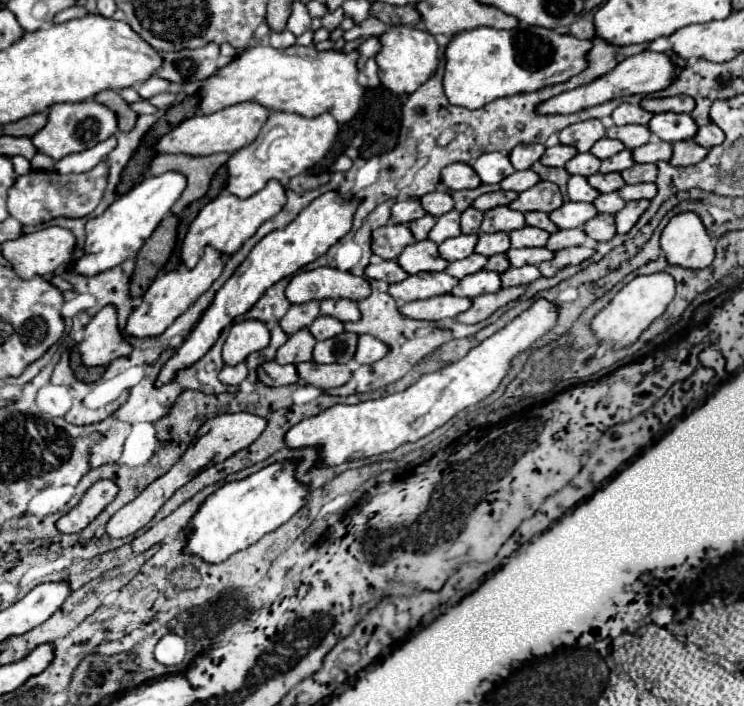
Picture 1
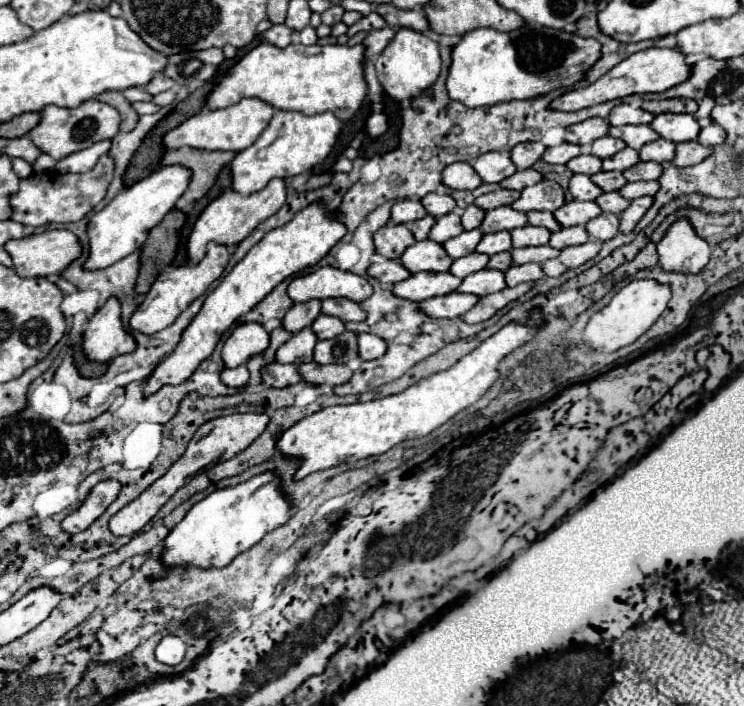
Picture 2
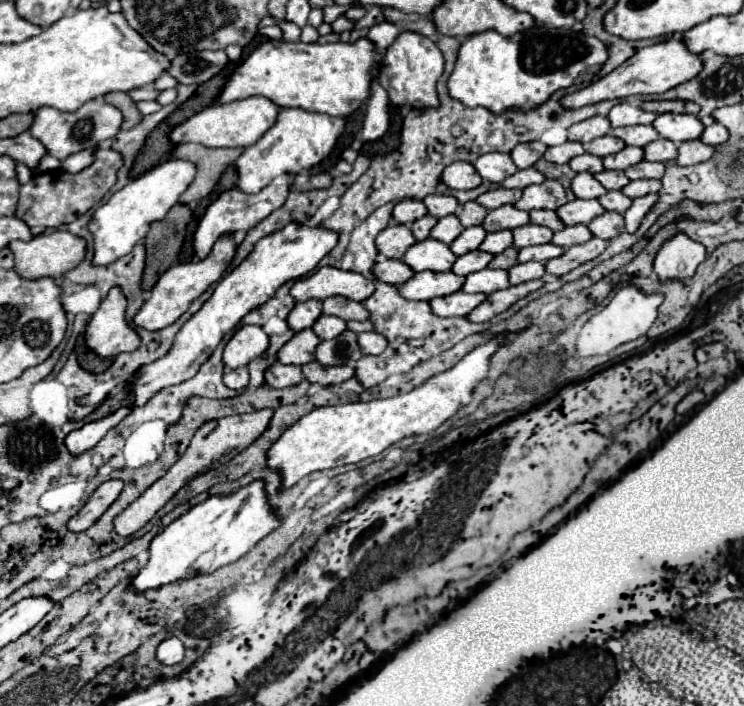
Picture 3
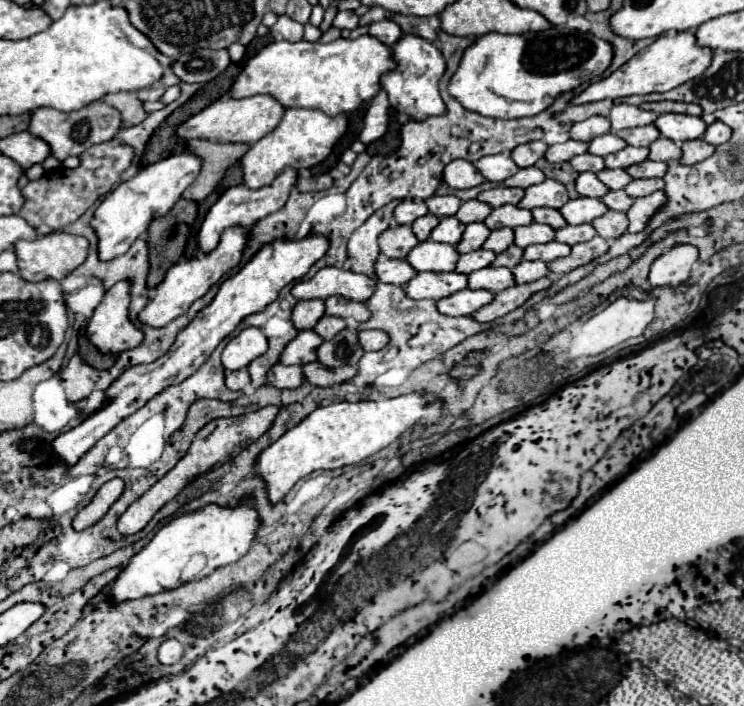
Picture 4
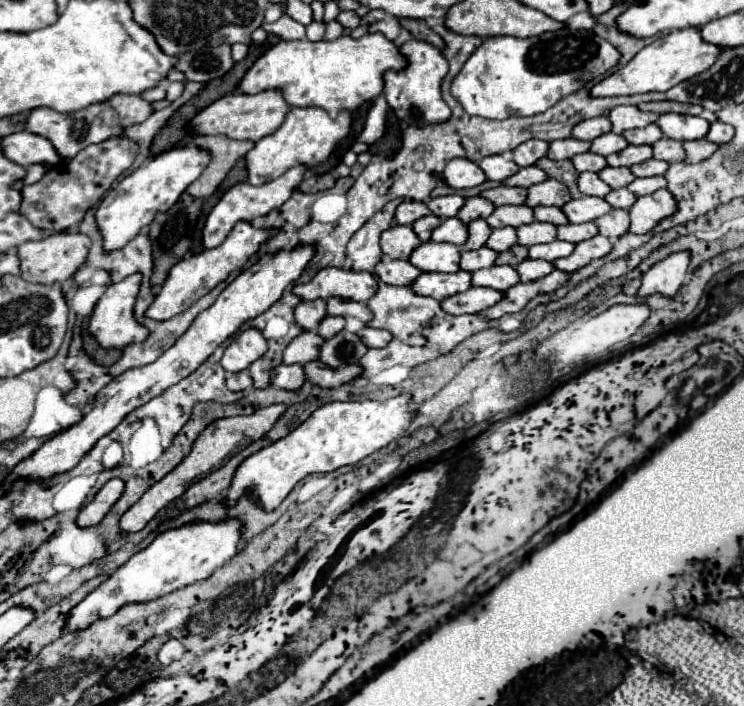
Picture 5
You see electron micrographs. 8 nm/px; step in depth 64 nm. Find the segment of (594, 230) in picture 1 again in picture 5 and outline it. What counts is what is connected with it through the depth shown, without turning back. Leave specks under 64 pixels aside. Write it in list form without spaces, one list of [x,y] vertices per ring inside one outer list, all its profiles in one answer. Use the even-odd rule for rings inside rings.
[[[610,210],[608,214],[604,214],[596,220],[596,226],[602,236],[616,240],[628,232],[628,226],[630,226],[628,210]]]

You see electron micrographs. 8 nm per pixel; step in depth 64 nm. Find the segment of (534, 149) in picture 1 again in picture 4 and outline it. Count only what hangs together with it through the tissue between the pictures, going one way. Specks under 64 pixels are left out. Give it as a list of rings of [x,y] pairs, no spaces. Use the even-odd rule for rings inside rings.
[[[536,140],[536,142],[528,142],[528,144],[520,144],[512,150],[512,160],[516,162],[518,168],[528,168],[528,166],[534,166],[536,160],[540,160],[546,152],[548,144]]]

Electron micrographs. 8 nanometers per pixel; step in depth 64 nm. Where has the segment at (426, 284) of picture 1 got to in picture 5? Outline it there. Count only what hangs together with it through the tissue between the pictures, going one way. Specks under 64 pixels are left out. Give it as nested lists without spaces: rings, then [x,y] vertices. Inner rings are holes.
[[[458,270],[454,274],[436,274],[436,272],[422,272],[412,284],[412,292],[418,296],[430,296],[434,300],[444,300],[448,296],[454,296],[458,292],[464,292],[470,288],[470,272]]]

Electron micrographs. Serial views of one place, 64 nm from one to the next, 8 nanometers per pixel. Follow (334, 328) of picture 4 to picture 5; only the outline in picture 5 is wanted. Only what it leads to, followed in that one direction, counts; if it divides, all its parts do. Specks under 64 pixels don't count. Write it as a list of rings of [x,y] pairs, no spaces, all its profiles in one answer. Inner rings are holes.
[[[326,316],[318,326],[318,334],[328,340],[328,338],[336,336],[342,328],[344,328],[344,318],[342,316]]]

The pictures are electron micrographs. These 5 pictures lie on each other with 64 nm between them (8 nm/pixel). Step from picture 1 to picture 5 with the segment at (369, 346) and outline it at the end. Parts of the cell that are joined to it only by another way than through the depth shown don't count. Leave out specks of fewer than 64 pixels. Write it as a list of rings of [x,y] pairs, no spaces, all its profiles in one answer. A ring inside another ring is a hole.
[[[364,326],[358,332],[358,336],[360,336],[360,340],[364,340],[366,348],[384,348],[392,340],[392,334],[388,330],[378,330],[378,328],[370,328],[370,326]]]

